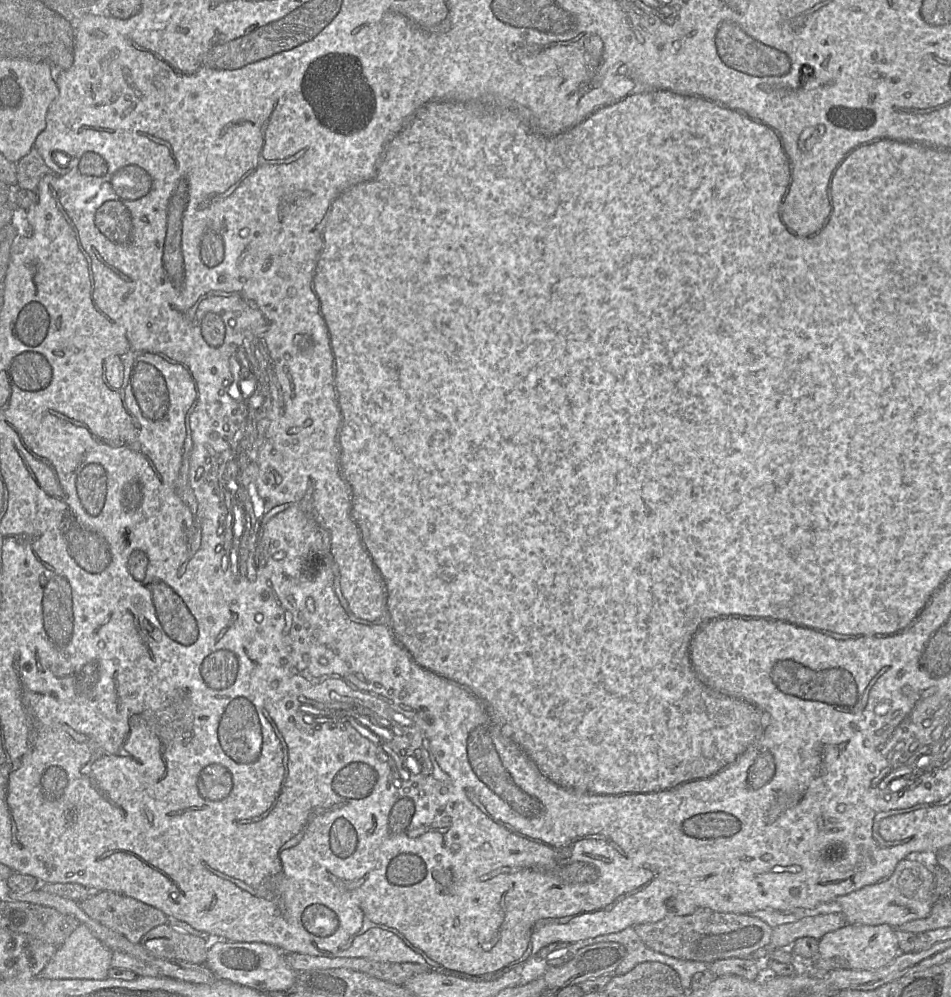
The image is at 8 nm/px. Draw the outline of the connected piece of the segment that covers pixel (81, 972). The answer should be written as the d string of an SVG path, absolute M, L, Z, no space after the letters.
M80 924L37 977L105 980L111 968L112 953L88 927Z

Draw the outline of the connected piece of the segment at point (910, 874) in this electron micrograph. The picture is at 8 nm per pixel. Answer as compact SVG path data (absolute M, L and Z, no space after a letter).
M901 860L888 879L865 886L849 894L839 896L835 901L850 925L888 924L898 929L902 924L926 918L935 902L933 861Z

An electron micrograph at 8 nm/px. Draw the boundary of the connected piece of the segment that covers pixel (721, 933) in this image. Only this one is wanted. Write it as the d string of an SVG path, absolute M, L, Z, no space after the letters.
M699 908L689 915L667 916L658 922L641 924L634 928L642 942L656 952L681 960L705 963L728 958L756 958L758 953L767 949L769 953L773 932L771 926L752 914L722 913L709 908Z

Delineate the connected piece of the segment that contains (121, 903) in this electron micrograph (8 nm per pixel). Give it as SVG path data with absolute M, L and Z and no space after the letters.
M113 891L92 892L79 903L80 908L93 920L126 937L131 943L140 943L151 929L168 923L169 918L159 909L132 897Z

